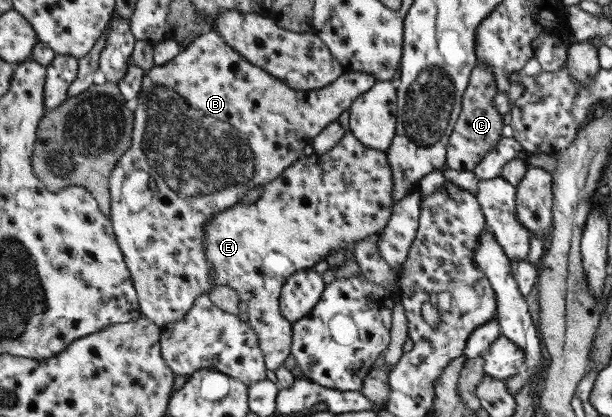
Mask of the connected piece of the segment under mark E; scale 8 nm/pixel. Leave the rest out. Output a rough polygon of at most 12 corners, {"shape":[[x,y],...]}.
{"shape":[[348,131],[212,214],[215,286],[290,356],[286,279],[392,214],[386,152]]}

